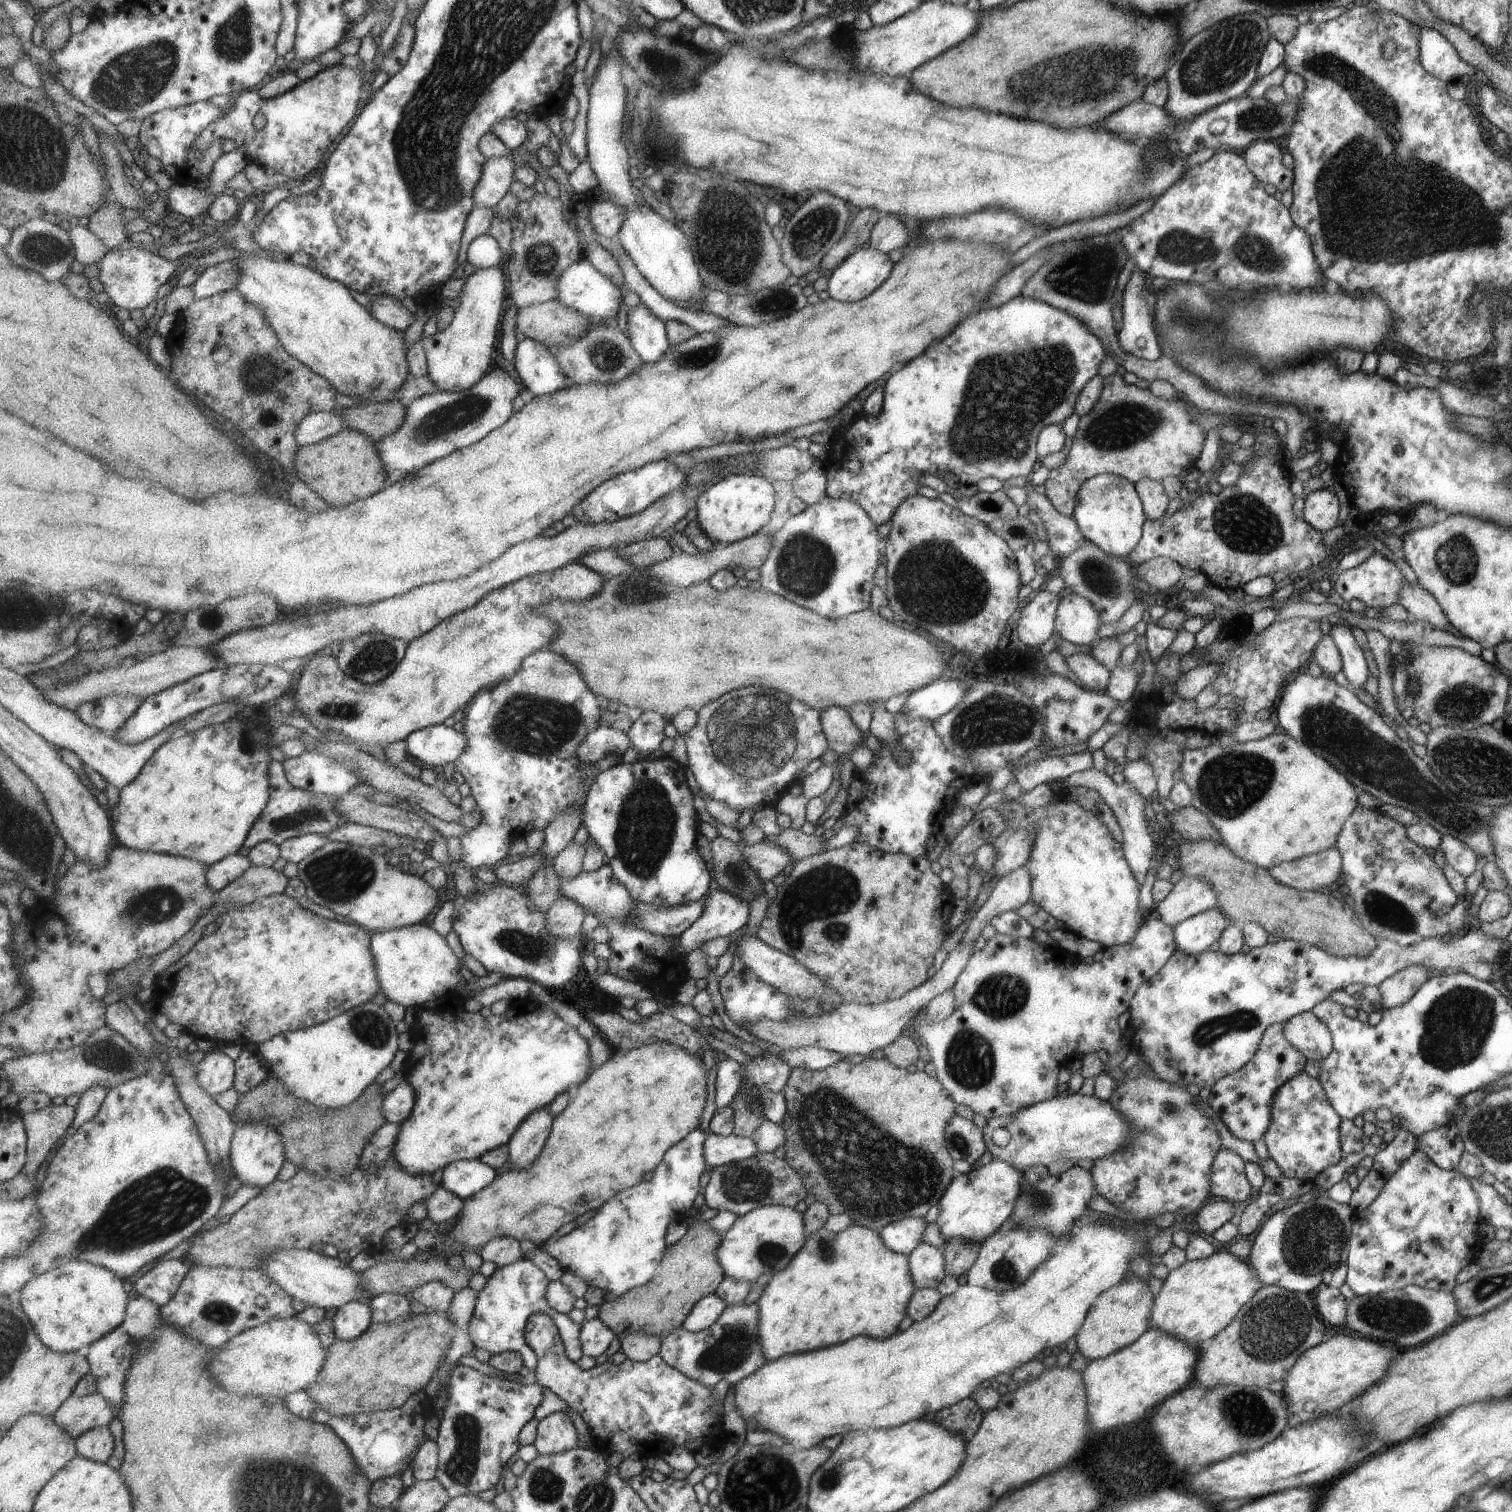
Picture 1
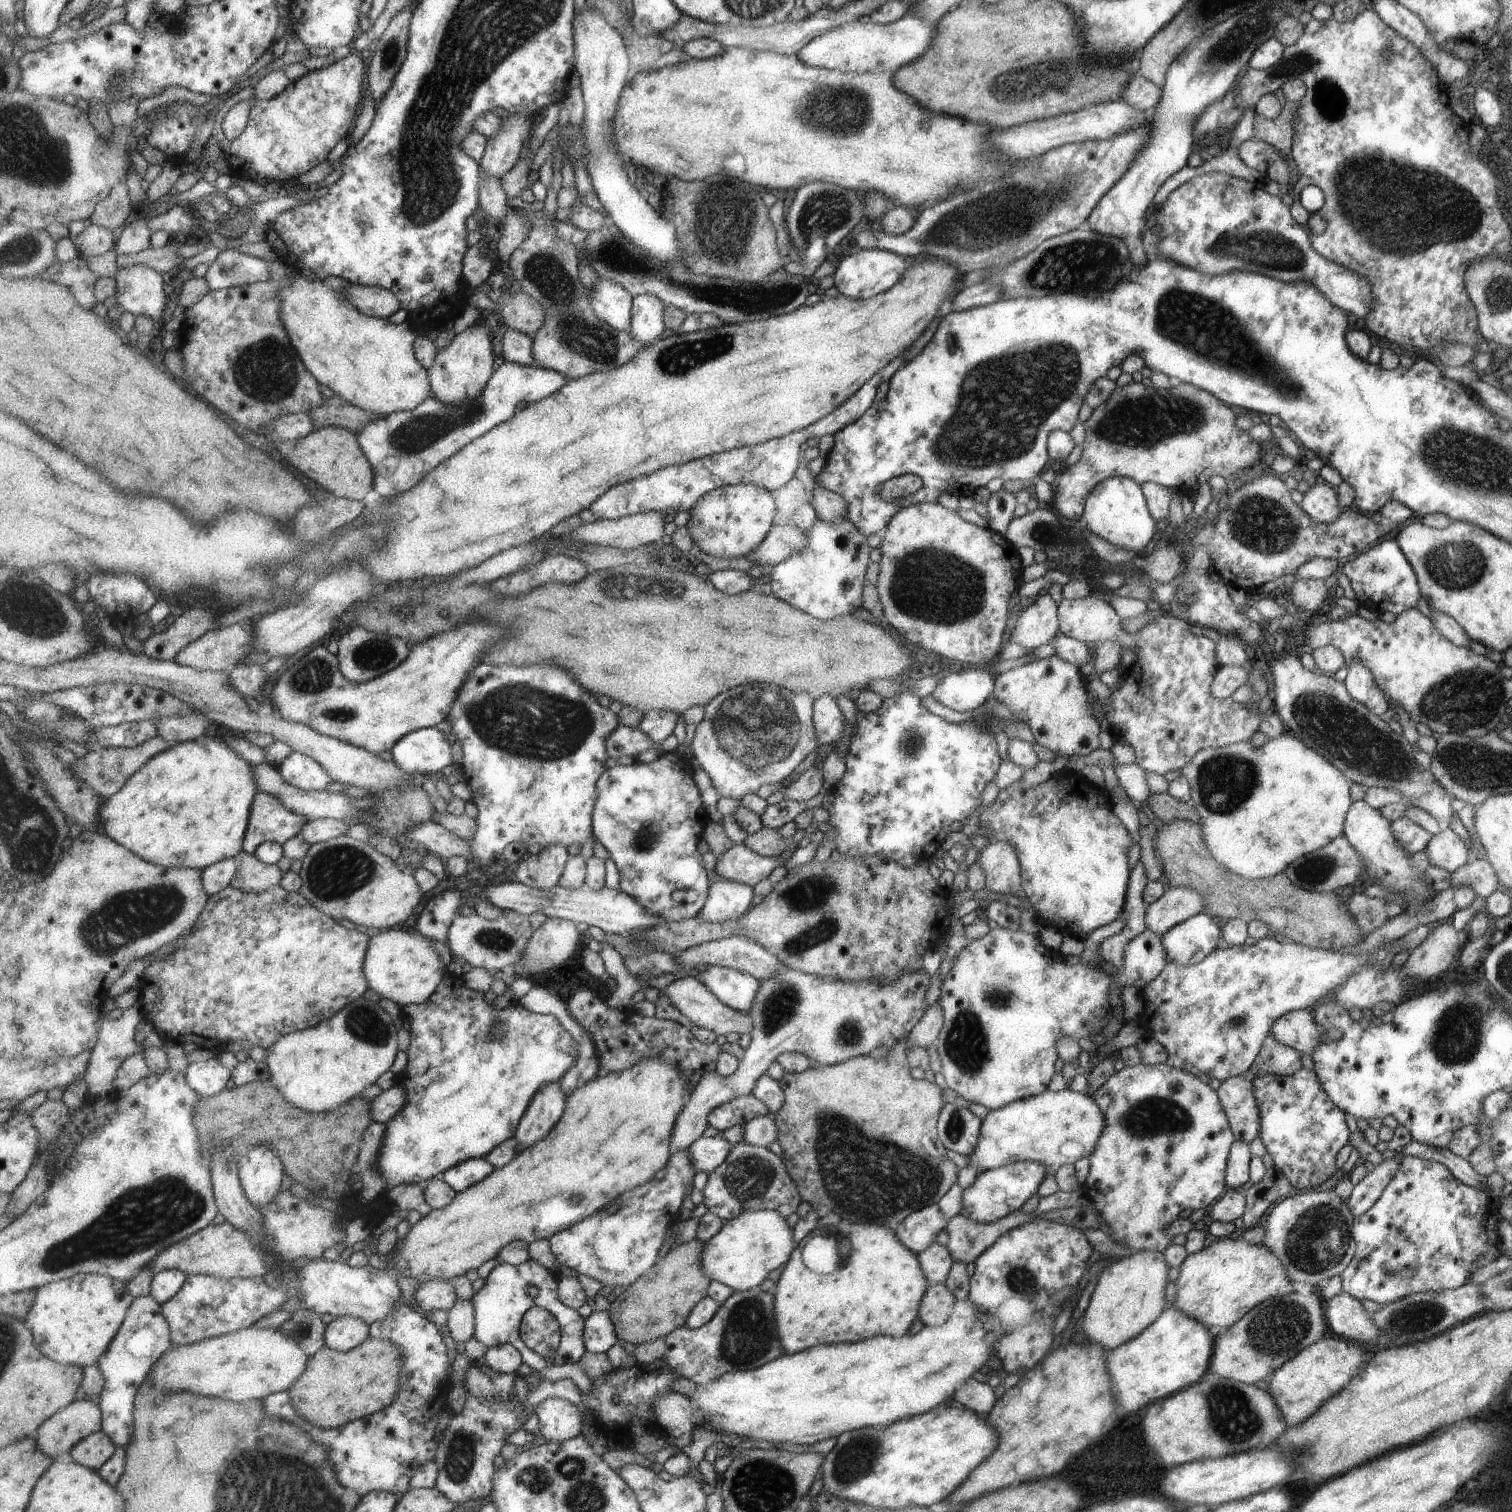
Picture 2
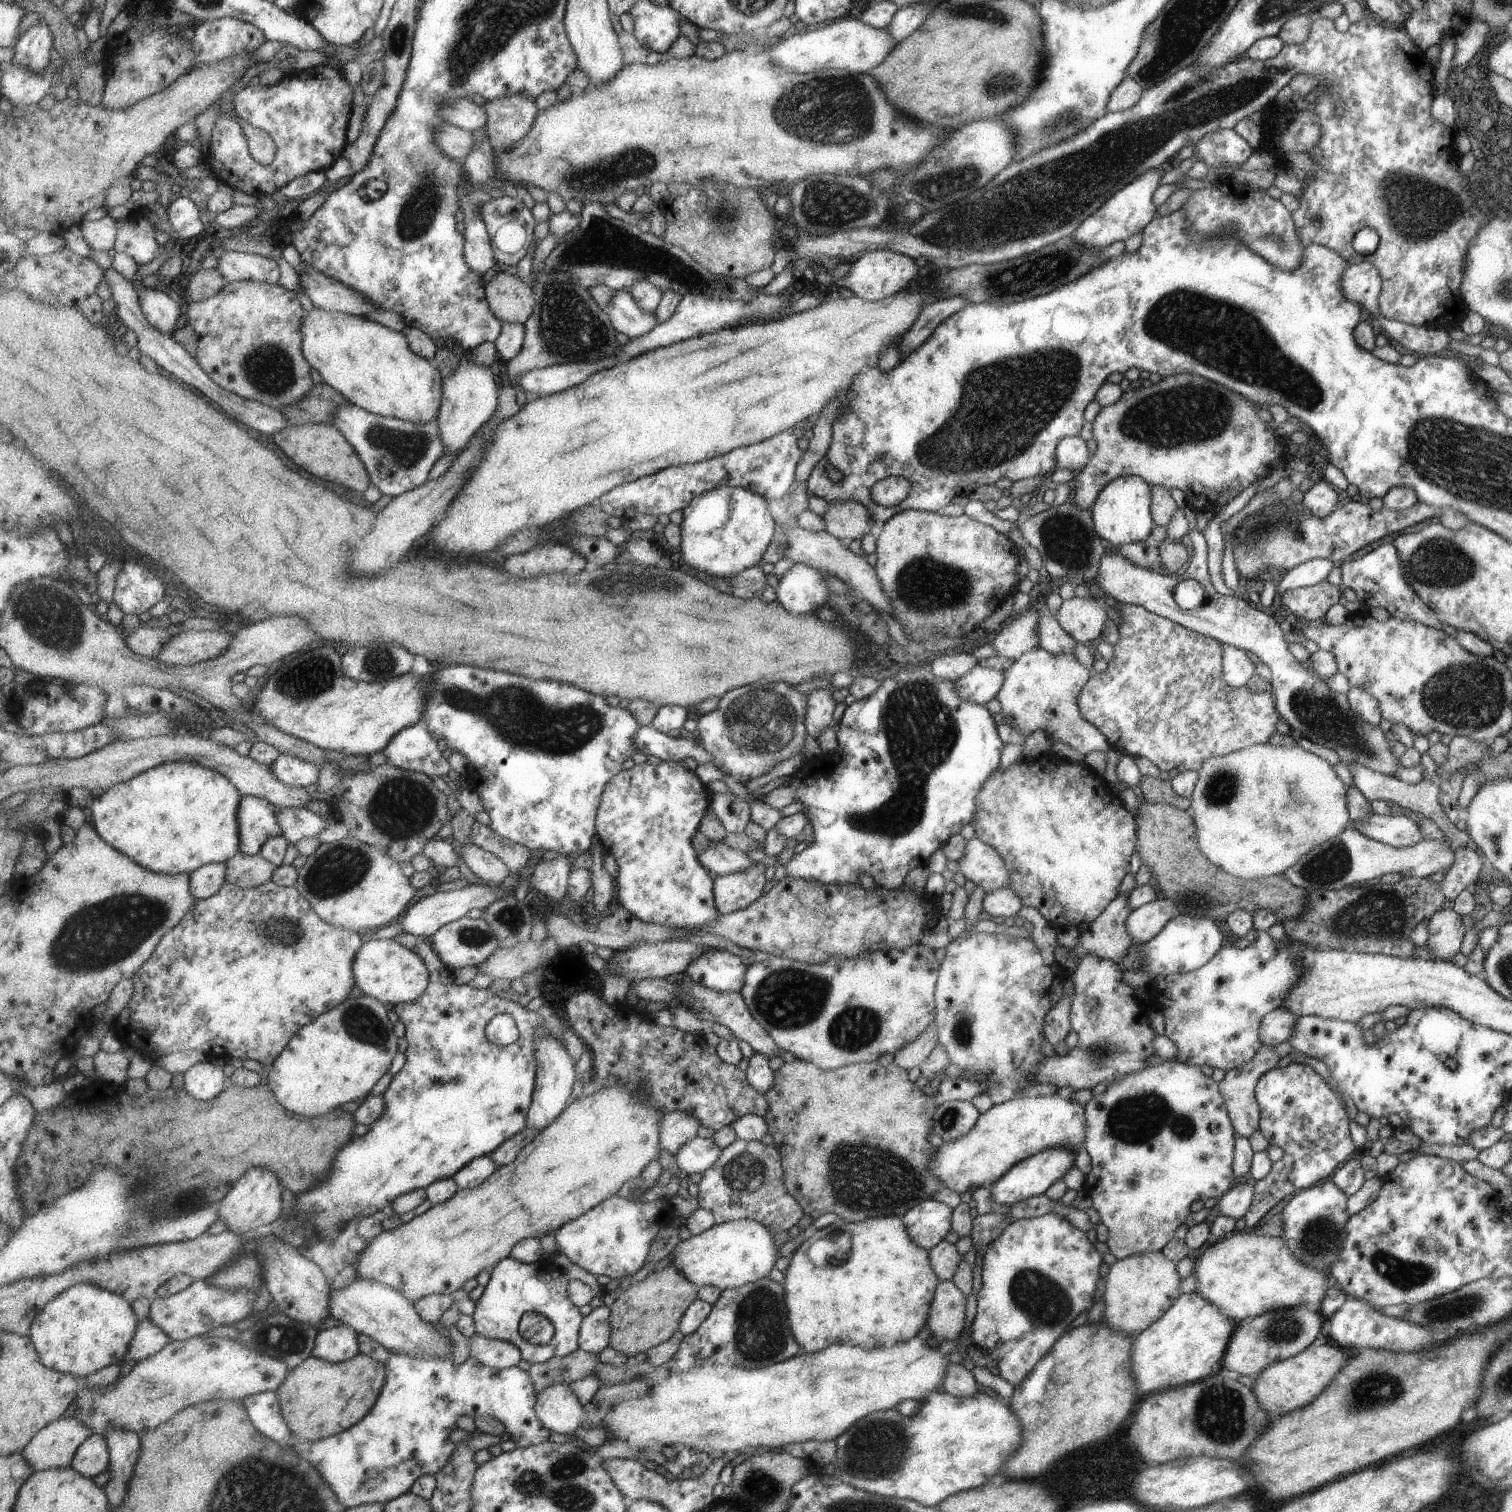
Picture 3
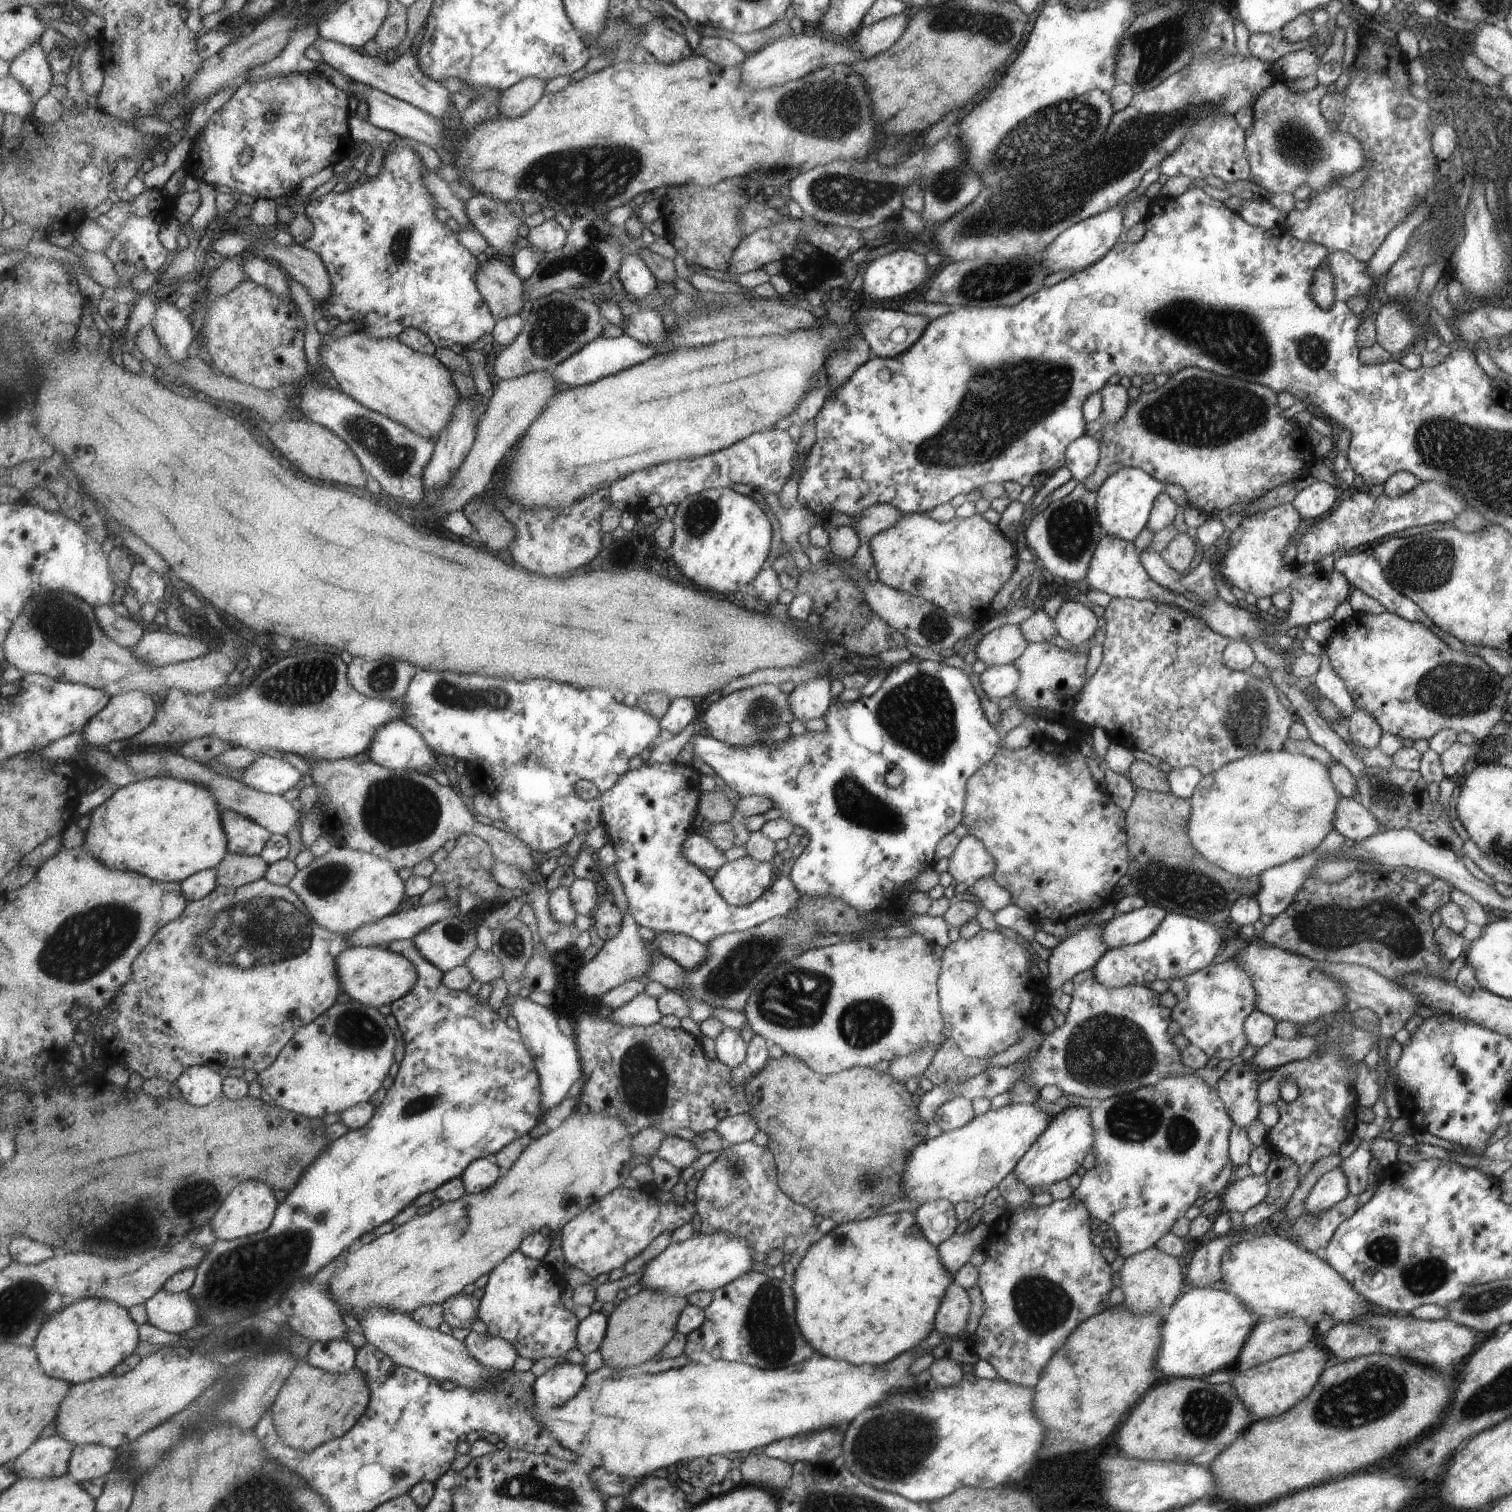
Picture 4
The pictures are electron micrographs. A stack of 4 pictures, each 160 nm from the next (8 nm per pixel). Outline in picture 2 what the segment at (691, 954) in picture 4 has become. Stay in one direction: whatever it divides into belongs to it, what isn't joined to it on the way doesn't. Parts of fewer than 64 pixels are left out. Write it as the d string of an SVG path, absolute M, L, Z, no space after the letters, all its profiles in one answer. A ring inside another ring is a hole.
M716 965L699 971L697 980L703 982L722 1004L745 1012L754 1006L760 984L749 974Z

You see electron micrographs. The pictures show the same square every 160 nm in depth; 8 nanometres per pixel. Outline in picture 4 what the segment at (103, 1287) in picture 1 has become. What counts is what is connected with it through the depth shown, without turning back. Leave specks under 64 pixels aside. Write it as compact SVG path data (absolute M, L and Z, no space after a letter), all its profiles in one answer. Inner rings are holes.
M87 1297L75 1301L67 1308L52 1314L50 1319L43 1323L34 1349L38 1352L43 1370L49 1376L78 1385L113 1374L118 1364L121 1364L126 1358L133 1355L139 1340L141 1340L140 1326L135 1324L135 1320L131 1318L131 1312L129 1312L128 1308L110 1300Z

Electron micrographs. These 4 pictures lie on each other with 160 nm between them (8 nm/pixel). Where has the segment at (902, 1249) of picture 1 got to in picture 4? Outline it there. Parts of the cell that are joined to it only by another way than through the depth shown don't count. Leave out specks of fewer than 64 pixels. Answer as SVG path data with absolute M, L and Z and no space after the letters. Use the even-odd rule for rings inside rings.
M945 1199L919 1205L914 1213L923 1236L935 1246L949 1238L958 1225L954 1205Z

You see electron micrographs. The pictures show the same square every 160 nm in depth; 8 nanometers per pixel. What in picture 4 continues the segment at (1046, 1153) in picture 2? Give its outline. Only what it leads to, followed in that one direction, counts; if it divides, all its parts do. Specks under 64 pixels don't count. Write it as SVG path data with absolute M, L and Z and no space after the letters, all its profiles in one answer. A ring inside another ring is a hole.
M1009 1102L999 1110L973 1117L963 1126L922 1140L907 1156L902 1180L904 1198L920 1205L937 1199L956 1205L984 1195L1014 1170L1054 1116L1035 1104Z

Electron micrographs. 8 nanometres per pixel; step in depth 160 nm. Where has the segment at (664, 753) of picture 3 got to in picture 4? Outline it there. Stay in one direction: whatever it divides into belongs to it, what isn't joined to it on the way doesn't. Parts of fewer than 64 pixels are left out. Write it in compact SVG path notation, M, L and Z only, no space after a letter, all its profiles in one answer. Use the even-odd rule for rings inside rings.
M915 658L894 664L888 670L879 688L870 696L858 697L853 701L840 701L837 697L833 698L829 710L822 718L827 731L806 731L804 734L791 736L785 742L772 745L753 743L750 747L736 747L701 733L693 738L692 751L713 770L714 774L722 779L729 790L737 792L740 797L766 796L772 802L772 808L780 810L782 819L805 830L808 843L794 860L788 875L800 895L831 895L833 898L845 901L845 904L850 905L851 909L857 909L860 913L871 913L871 910L877 910L877 904L883 898L891 899L896 894L900 896L907 894L902 891L908 888L909 883L923 870L933 867L937 860L934 857L937 841L944 834L951 833L962 820L967 779L995 756L1002 746L1002 738L994 725L986 719L986 713L980 700L977 700L977 696L975 696L971 680L967 678L967 674L963 670L937 661Z

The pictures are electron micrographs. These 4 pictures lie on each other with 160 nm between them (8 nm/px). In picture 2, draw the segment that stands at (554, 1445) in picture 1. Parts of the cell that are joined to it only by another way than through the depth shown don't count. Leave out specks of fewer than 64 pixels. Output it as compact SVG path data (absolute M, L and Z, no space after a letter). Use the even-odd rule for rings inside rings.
M547 1398L541 1406L539 1406L536 1414L540 1420L538 1424L540 1440L544 1442L563 1443L567 1440L577 1438L583 1430L583 1418L581 1418L582 1408L577 1405L563 1400L563 1398Z

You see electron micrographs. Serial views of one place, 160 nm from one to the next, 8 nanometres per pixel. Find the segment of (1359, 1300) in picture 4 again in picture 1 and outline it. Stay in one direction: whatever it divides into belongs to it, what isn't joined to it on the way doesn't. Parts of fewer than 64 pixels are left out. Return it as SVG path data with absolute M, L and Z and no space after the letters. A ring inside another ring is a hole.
M1224 1246L1204 1259L1186 1260L1168 1272L1151 1309L1152 1326L1195 1346L1225 1328L1262 1286L1247 1260L1227 1252Z

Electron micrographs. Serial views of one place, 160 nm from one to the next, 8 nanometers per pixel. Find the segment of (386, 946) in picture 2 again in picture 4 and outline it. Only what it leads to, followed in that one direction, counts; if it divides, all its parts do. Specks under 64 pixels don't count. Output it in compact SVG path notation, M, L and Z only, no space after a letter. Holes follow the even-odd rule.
M349 947L338 956L338 977L342 990L350 999L376 1009L389 1004L390 1006L413 990L418 982L418 968L402 954L391 949L379 947Z

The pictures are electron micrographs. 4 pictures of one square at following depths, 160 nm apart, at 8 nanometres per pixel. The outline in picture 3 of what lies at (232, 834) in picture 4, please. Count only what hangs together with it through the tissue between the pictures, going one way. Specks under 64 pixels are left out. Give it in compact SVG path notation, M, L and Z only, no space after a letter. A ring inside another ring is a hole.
M253 795L244 796L238 810L240 824L240 850L258 855L271 838L283 834L278 821L278 810L271 801Z

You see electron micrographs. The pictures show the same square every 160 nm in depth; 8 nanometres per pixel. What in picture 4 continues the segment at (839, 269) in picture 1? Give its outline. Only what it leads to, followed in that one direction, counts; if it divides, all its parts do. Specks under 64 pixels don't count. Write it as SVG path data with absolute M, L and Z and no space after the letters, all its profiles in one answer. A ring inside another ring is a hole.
M895 250L869 262L860 292L889 300L919 286L925 280L925 272L927 264L923 255L911 250Z

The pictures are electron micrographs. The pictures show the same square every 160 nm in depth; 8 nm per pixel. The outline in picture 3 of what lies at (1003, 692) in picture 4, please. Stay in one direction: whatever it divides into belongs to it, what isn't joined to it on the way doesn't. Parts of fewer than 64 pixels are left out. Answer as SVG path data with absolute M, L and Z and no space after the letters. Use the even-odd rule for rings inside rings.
M975 665L955 682L958 694L964 699L984 705L999 692L1003 679L1003 670Z

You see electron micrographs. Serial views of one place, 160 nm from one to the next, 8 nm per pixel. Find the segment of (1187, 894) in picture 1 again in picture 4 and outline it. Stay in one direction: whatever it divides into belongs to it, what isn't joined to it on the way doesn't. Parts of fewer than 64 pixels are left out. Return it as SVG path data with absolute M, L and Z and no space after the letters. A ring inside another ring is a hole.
M1144 904L1135 910L1115 914L1104 924L1100 939L1107 949L1138 943L1158 928L1166 913L1159 906Z

